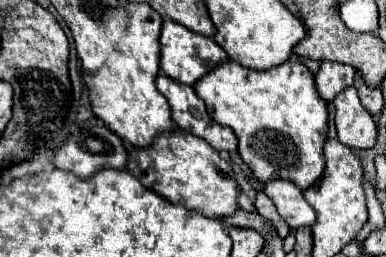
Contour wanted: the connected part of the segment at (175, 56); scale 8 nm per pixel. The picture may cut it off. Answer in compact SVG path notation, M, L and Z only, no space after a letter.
M166 19L162 25L162 33L160 33L160 45L162 45L162 71L176 79L182 81L186 85L194 85L198 79L202 79L204 75L208 75L214 67L218 67L220 63L228 61L228 53L212 39L212 37L204 37L198 35L190 29L186 29L184 25Z

